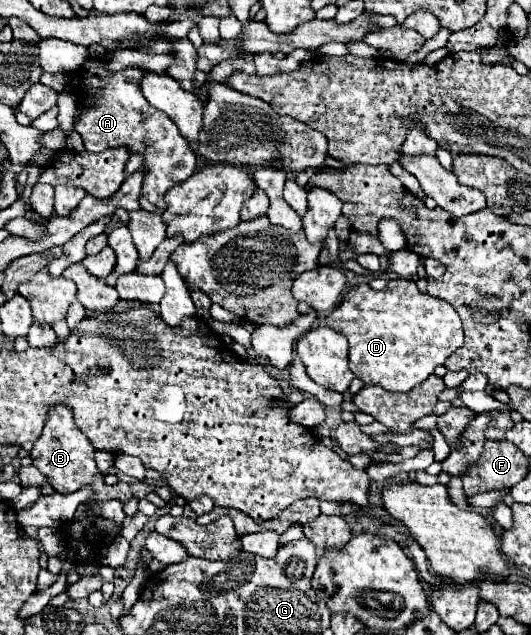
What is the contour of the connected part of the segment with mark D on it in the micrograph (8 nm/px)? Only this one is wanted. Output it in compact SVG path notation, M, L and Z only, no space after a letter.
M392 279L382 291L374 291L368 285L352 287L342 303L330 311L326 325L346 335L354 377L362 379L364 385L378 385L394 393L408 393L414 385L428 379L464 343L456 309L422 293L412 279Z

